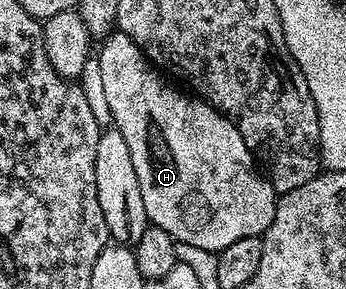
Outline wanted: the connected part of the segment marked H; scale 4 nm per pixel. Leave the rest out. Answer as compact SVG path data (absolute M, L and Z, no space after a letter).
M122 30L103 37L98 58L112 122L115 130L126 137L126 145L130 145L130 161L134 161L134 173L138 173L138 189L142 189L142 205L146 205L149 224L166 229L177 243L198 245L198 249L213 253L226 249L238 237L263 236L270 221L274 221L278 193L253 159L236 126L203 99L183 95L163 83L139 45Z

